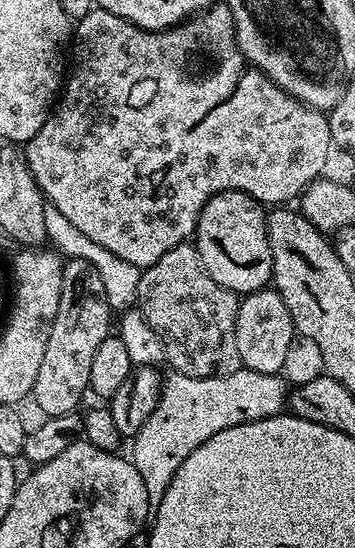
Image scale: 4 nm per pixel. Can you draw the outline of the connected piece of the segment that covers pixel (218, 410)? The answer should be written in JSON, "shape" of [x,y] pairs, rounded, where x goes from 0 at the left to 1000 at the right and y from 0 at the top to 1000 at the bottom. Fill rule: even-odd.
{"shape":[[[679,668],[659,682],[546,690],[485,675],[459,688],[445,741],[434,755],[411,763],[400,785],[369,805],[366,838],[375,850],[400,865],[400,887],[411,887],[420,929],[434,931],[468,901],[479,872],[501,850],[569,807],[603,799],[648,777],[682,777],[693,770],[727,770],[763,759],[786,759],[803,750],[817,701],[789,682],[738,682]]]}

